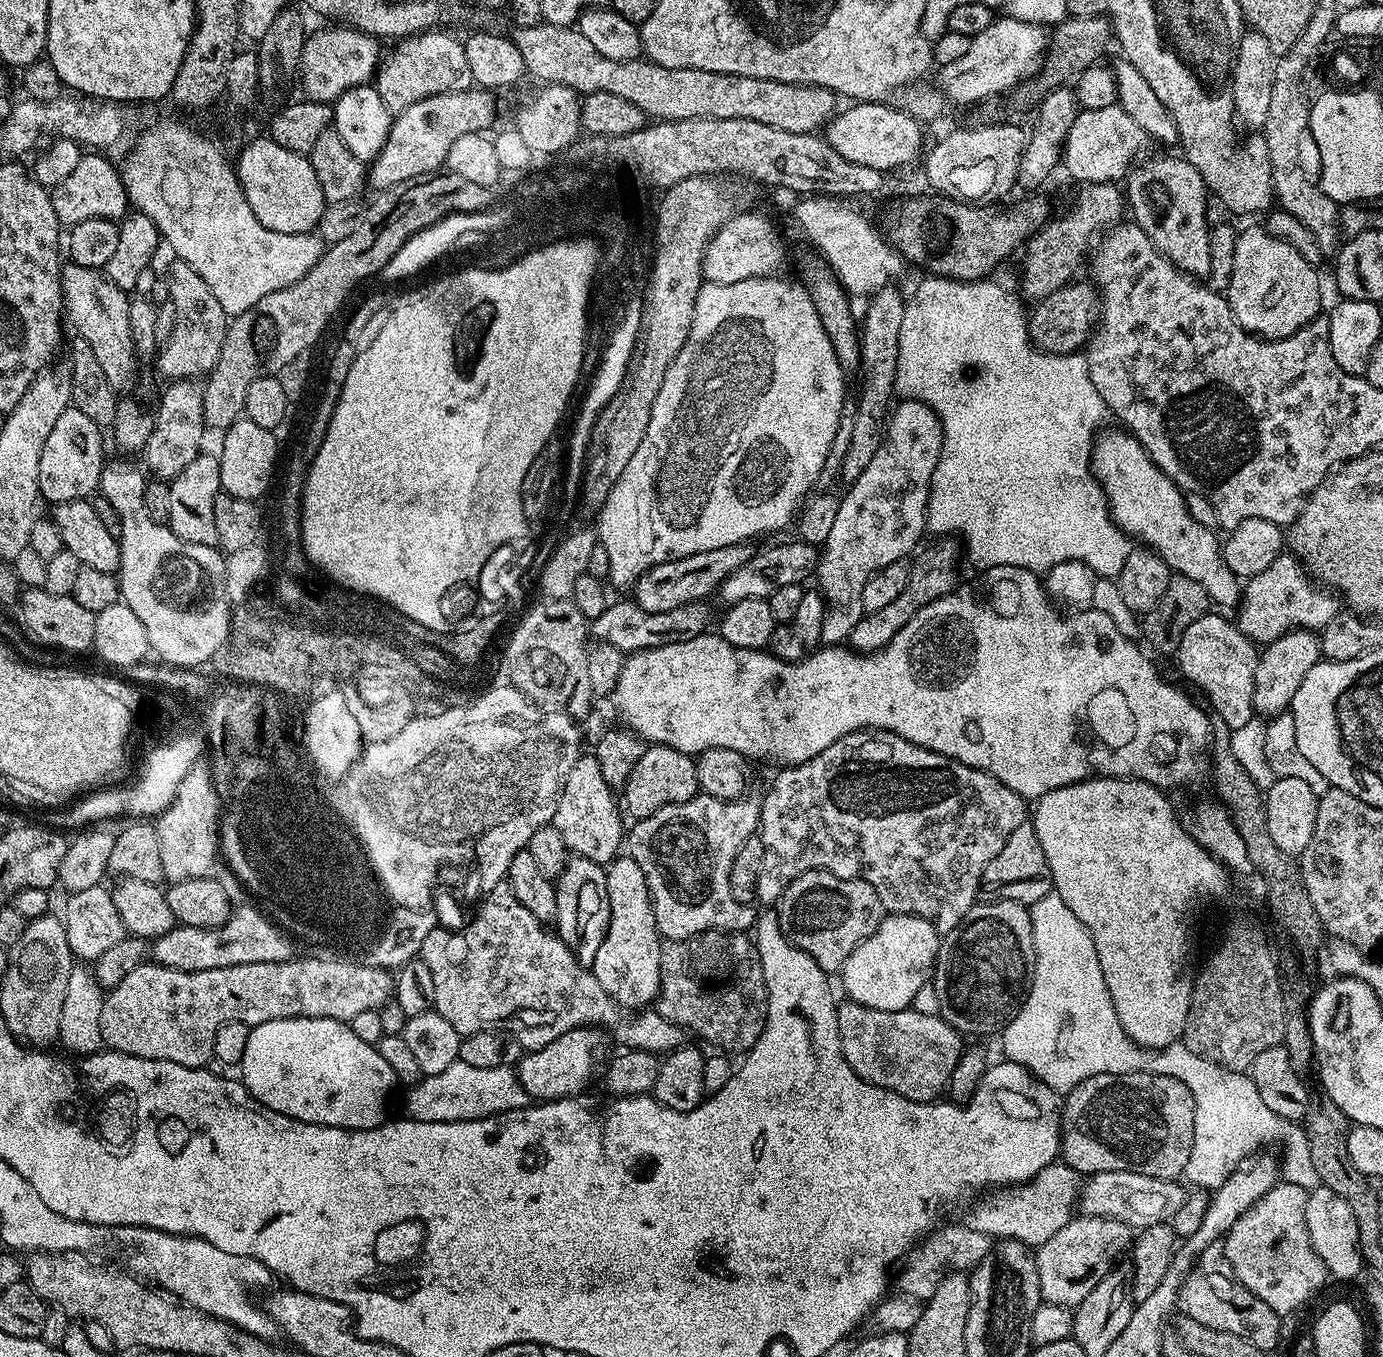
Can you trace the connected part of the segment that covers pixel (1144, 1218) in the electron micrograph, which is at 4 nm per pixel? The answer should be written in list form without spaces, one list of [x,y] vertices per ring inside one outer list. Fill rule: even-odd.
[[[1094,1172],[1081,1187],[1078,1208],[1083,1215],[1114,1218],[1126,1222],[1133,1230],[1143,1230],[1172,1221],[1185,1195],[1185,1185],[1176,1180],[1163,1180],[1133,1172]]]

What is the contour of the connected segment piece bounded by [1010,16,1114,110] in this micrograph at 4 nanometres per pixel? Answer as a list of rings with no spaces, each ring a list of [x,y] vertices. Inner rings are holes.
[[[1069,16],[1051,29],[1047,49],[1042,57],[1042,63],[1038,71],[1029,76],[1023,84],[1017,84],[1011,89],[1010,97],[1020,108],[1035,109],[1044,101],[1047,92],[1053,92],[1055,88],[1065,85],[1068,81],[1080,75],[1081,72],[1101,63],[1105,58],[1104,51],[1114,40],[1111,23],[1104,16],[1094,18],[1074,18]]]

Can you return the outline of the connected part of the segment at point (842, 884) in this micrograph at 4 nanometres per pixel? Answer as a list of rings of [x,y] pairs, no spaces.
[[[810,870],[806,874],[794,878],[794,882],[790,882],[790,886],[778,901],[778,915],[780,928],[786,934],[790,933],[792,943],[798,945],[806,954],[810,954],[810,958],[814,958],[814,962],[818,962],[822,971],[836,974],[843,968],[846,958],[850,958],[852,951],[863,940],[870,938],[870,934],[874,934],[874,930],[878,930],[886,913],[878,898],[878,890],[874,890],[874,886],[870,886],[870,882],[838,878],[826,870]]]

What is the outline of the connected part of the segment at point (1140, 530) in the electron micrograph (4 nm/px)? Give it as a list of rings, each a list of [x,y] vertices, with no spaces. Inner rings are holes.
[[[1101,431],[1092,445],[1092,475],[1108,499],[1112,523],[1133,541],[1155,550],[1175,575],[1194,578],[1198,586],[1208,591],[1208,599],[1213,605],[1235,609],[1240,602],[1242,580],[1226,566],[1218,536],[1216,540],[1217,533],[1190,518],[1185,493],[1162,474],[1150,454],[1146,454],[1131,434],[1119,431]]]

